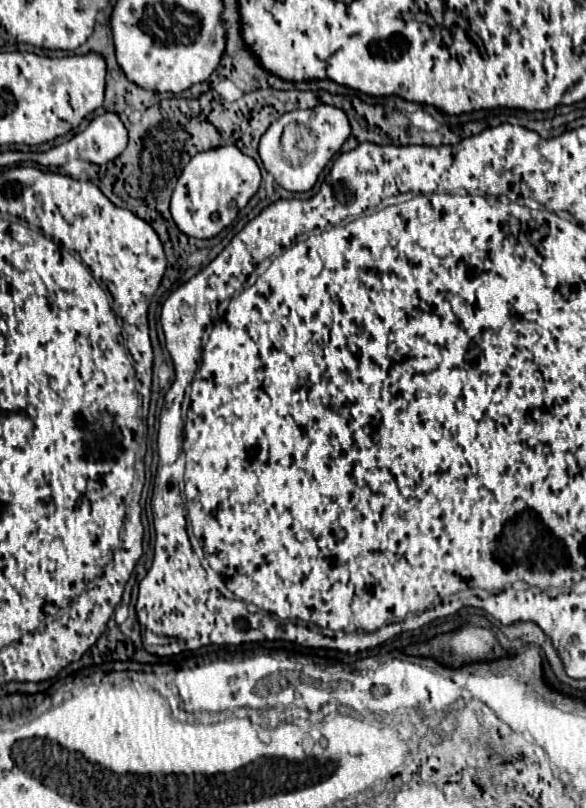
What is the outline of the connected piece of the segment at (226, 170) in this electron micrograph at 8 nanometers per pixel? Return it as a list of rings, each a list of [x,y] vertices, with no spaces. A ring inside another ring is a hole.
[[[235,145],[215,147],[197,153],[183,169],[173,195],[171,215],[177,227],[195,239],[211,239],[231,225],[237,213],[249,203],[261,185],[261,169],[249,155],[241,153]]]

